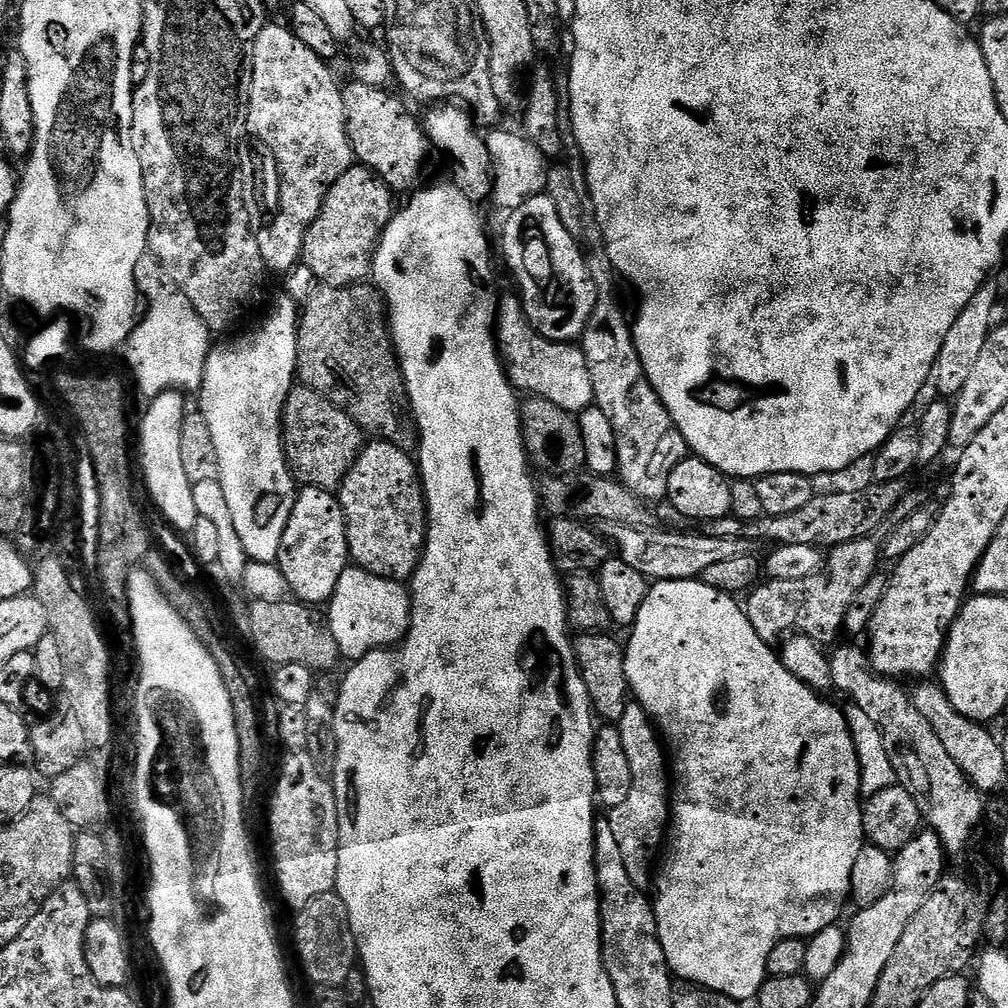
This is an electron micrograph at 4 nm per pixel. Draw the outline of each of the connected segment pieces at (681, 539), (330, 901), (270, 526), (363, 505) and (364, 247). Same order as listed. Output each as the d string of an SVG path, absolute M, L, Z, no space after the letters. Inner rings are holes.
M605 524L602 528L603 535L614 545L618 551L619 559L626 562L626 566L634 566L638 574L642 574L650 582L657 580L695 580L703 577L704 571L709 566L715 566L717 562L726 562L726 558L738 558L747 556L753 551L753 541L727 540L726 538L710 538L692 532L663 532L659 526L651 528L635 528L634 526L622 526L621 524Z
M333 890L314 898L296 916L296 952L304 963L304 972L316 986L340 986L358 964L356 935L352 933L346 906Z
M284 298L249 336L229 344L217 343L205 360L204 380L198 389L198 412L214 438L218 479L230 506L234 531L249 561L258 563L276 563L298 491L280 436L284 403L297 379L298 308L294 305Z
M379 438L373 440L373 444L371 441L361 448L338 489L338 499L346 522L348 554L355 567L364 568L370 574L387 580L408 582L420 564L420 555L424 553L424 538L428 531L428 514L418 464L399 448L399 443Z
M353 166L332 183L324 195L324 204L316 221L308 227L304 239L303 263L321 285L347 288L361 283L372 271L372 256L384 227L392 220L393 189L376 173L363 166Z

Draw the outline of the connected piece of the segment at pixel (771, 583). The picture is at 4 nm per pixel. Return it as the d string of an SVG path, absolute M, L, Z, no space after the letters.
M870 535L858 538L854 542L842 542L827 553L820 571L812 572L806 578L798 578L797 580L765 579L763 582L757 583L747 593L748 604L745 603L743 609L748 615L750 626L758 634L758 638L776 642L776 639L779 641L785 634L799 634L809 636L821 646L828 646L828 643L836 635L841 635L846 610L850 610L854 598L858 598L858 590L862 590L862 586L866 586L866 582L870 582L870 578L877 575L879 568L876 567L879 566L880 560L882 561L882 544L879 539L877 541L876 539L875 535Z

